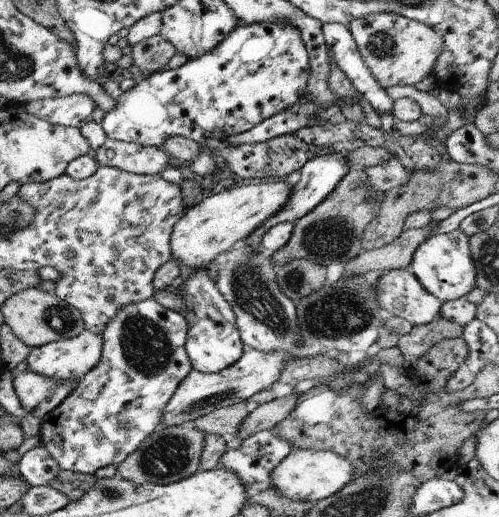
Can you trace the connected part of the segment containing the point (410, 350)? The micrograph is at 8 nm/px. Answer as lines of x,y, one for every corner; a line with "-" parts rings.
440,316
426,325
413,326
407,333
398,337
396,349
403,357
402,368
412,366
415,361
433,345
449,338
460,338
462,328

